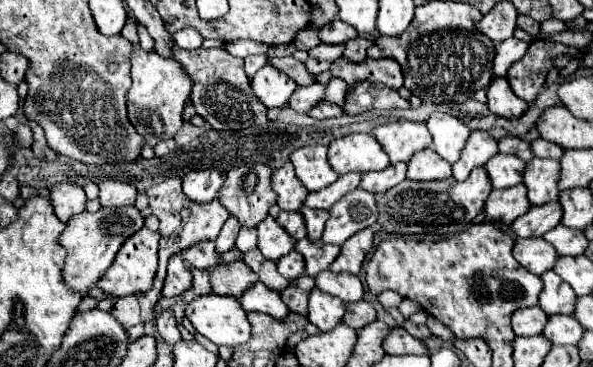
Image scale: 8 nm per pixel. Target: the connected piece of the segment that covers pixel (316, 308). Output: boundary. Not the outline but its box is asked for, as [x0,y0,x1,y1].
[308,289,346,331]

